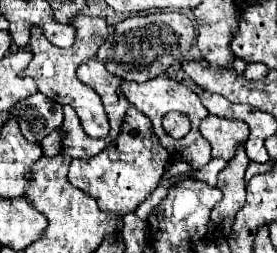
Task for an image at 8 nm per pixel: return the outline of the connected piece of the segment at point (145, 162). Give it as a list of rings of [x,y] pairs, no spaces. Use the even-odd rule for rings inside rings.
[[[130,107],[118,139],[90,159],[74,159],[70,163],[68,181],[86,195],[94,197],[100,209],[112,211],[116,215],[128,215],[158,187],[168,159],[170,155],[160,145],[158,137],[154,137],[148,117]]]

